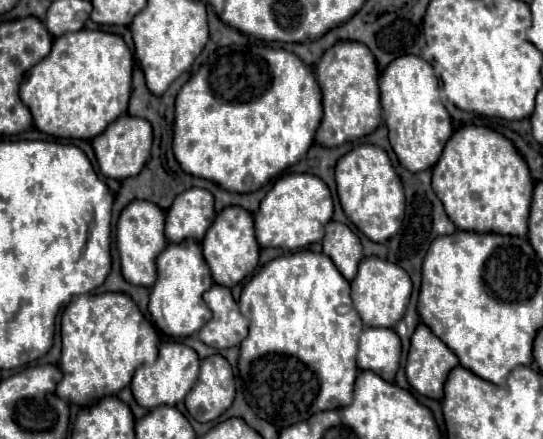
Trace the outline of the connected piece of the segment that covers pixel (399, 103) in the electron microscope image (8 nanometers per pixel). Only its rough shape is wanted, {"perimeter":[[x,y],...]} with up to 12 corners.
{"perimeter":[[414,54],[380,76],[404,168],[432,168],[452,134],[432,66]]}

